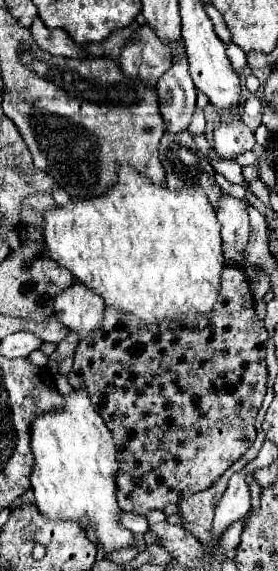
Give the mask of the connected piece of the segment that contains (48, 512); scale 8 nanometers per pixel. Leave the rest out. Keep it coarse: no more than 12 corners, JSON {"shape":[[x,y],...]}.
{"shape":[[86,391],[36,417],[30,483],[40,513],[92,523],[116,521],[114,439]]}

